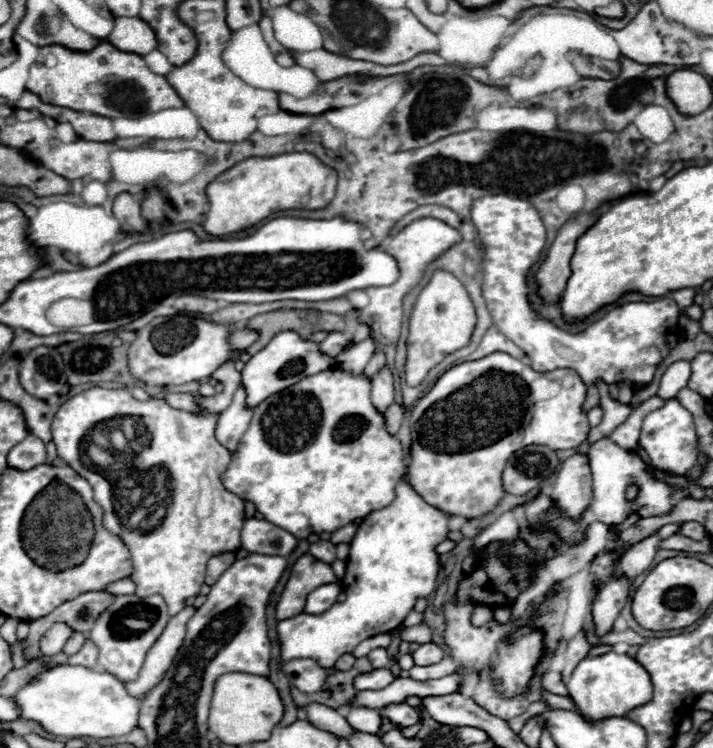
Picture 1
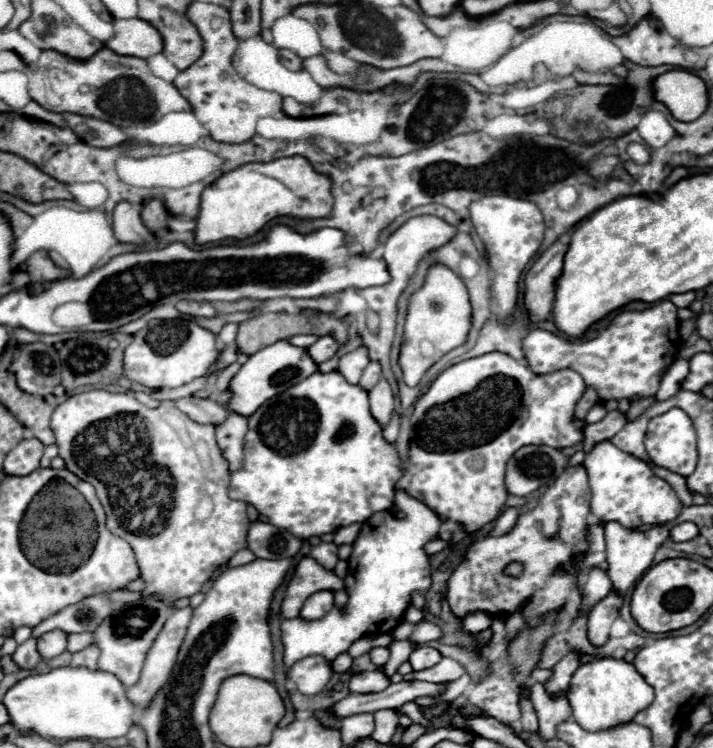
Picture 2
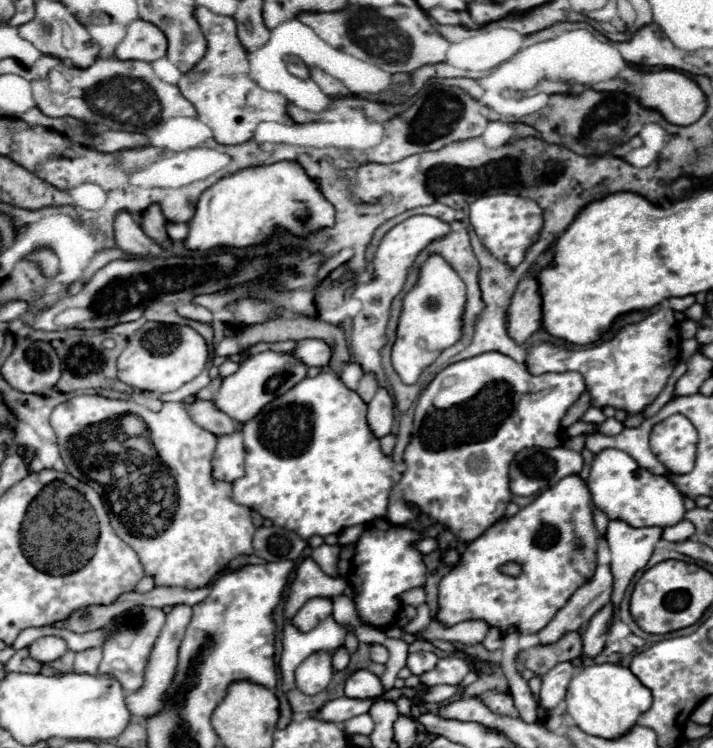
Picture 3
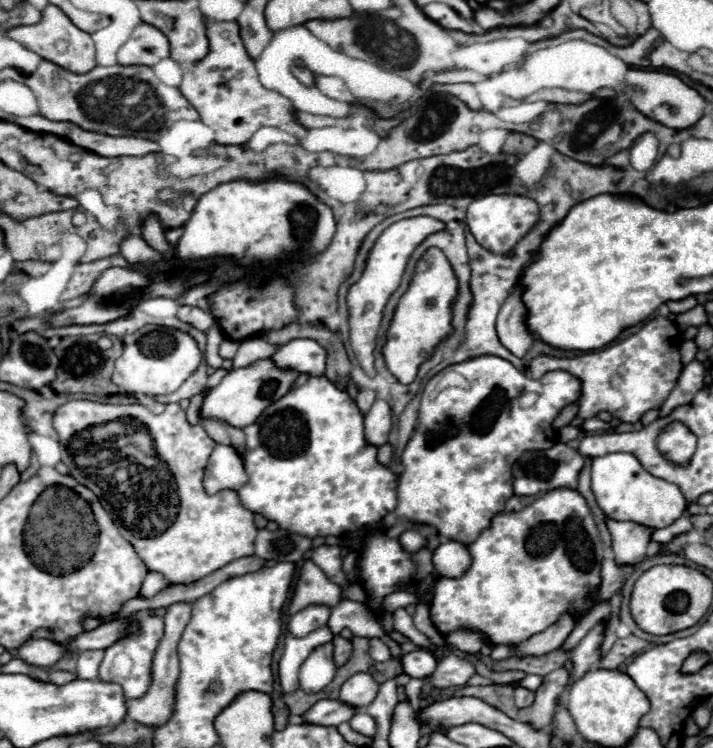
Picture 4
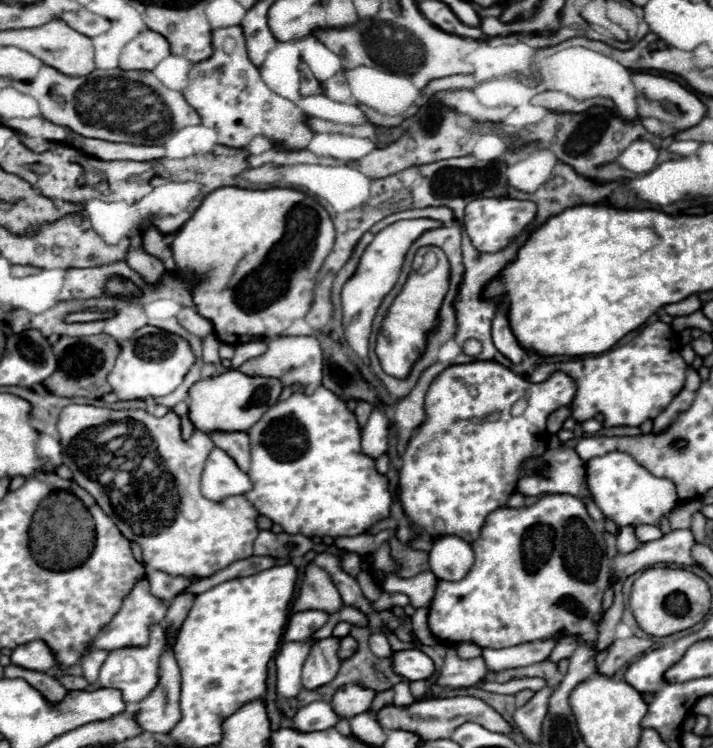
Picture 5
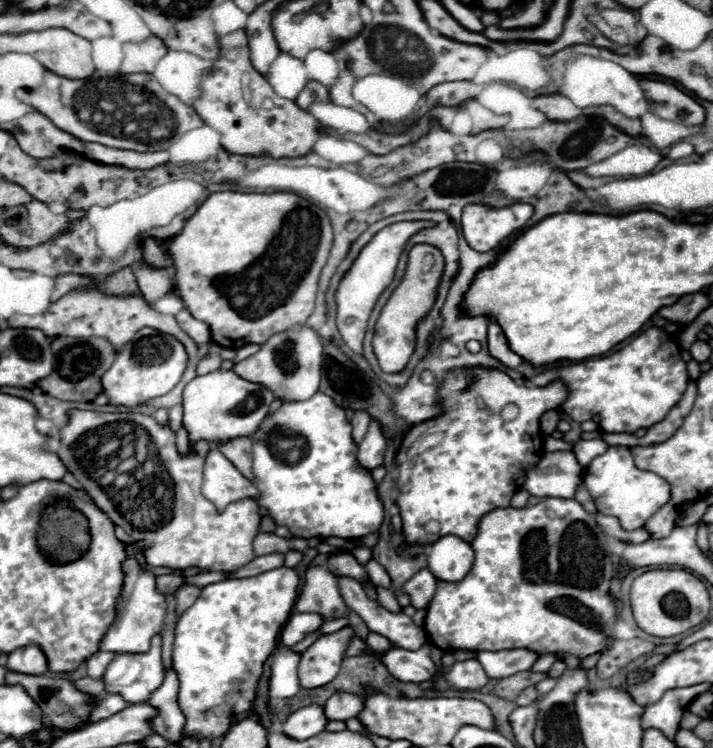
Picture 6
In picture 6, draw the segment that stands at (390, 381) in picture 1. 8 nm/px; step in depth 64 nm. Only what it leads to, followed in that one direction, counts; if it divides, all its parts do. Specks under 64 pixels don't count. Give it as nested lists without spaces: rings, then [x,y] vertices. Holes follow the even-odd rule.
[[[370,424],[366,438],[358,446],[358,464],[366,470],[374,470],[382,466],[384,460],[384,450],[386,450],[386,440],[380,432],[380,424]]]

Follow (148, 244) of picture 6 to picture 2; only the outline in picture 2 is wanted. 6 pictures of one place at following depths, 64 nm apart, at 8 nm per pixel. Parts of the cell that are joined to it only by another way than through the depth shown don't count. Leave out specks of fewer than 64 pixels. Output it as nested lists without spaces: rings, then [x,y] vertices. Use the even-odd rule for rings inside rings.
[[[154,198],[142,206],[142,222],[152,234],[166,228],[166,218],[168,218],[168,212],[158,198]]]

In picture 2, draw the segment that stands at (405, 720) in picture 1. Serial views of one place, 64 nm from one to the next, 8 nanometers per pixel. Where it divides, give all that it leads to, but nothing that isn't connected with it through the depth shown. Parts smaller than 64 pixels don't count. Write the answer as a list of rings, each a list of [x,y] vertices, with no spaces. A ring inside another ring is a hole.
[[[408,702],[408,704],[404,704],[398,712],[406,712],[406,714],[416,722],[416,724],[422,724],[422,726],[426,726],[426,728],[428,728],[428,726],[434,726],[434,720],[426,718],[416,702]]]

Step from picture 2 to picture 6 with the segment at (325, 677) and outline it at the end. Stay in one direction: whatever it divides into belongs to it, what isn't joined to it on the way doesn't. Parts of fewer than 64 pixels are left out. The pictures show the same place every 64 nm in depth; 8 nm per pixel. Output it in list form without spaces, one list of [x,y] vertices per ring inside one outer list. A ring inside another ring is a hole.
[[[344,626],[334,634],[320,636],[312,646],[300,654],[298,678],[302,688],[320,688],[336,678],[344,652],[350,638],[354,636],[352,626]]]

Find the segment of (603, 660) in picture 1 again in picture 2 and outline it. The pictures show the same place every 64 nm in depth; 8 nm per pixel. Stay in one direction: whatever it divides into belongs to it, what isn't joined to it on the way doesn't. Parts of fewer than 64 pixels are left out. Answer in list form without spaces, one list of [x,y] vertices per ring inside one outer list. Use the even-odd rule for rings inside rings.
[[[598,658],[588,664],[582,664],[574,672],[566,698],[570,702],[574,720],[584,730],[602,732],[632,722],[640,710],[652,704],[654,692],[646,684],[646,680],[636,672],[636,668],[632,668],[632,664],[618,658]]]

